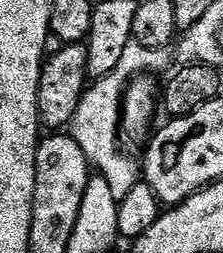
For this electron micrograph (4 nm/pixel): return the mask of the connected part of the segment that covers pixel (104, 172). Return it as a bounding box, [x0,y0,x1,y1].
[70,40,168,200]

